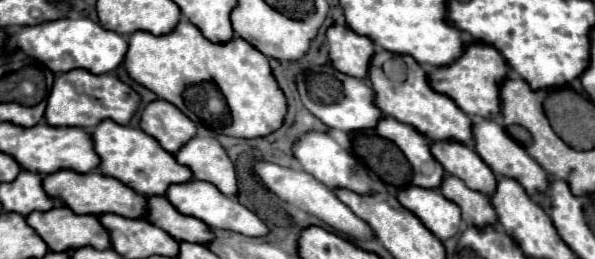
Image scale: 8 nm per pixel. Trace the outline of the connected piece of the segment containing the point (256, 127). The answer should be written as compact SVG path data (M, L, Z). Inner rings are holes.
M181 19L169 35L155 37L147 31L133 33L129 37L125 69L137 83L145 85L161 99L177 107L183 105L181 103L183 91L189 87L185 91L185 103L205 123L215 123L221 117L225 117L229 105L231 125L223 129L223 133L229 137L243 137L243 139L265 137L277 131L287 115L287 99L281 87L277 85L277 79L271 73L269 59L261 51L255 51L255 47L251 47L245 39L239 37L223 45L211 43L187 19ZM203 81L213 81L213 83L203 83ZM207 93L209 93L209 107L207 107Z

